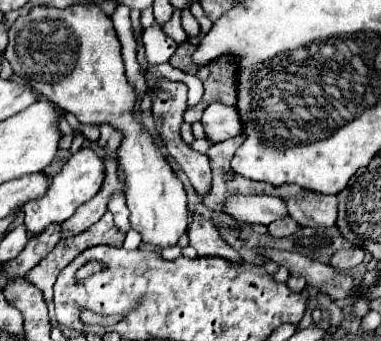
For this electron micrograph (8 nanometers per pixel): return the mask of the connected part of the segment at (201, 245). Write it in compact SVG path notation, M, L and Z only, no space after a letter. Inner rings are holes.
M199 213L191 215L191 223L189 223L189 243L191 247L197 249L197 255L215 255L215 257L223 257L227 261L233 261L233 263L243 263L241 255L229 247L217 233L217 229L213 227L211 221L207 221L205 217L201 217Z

